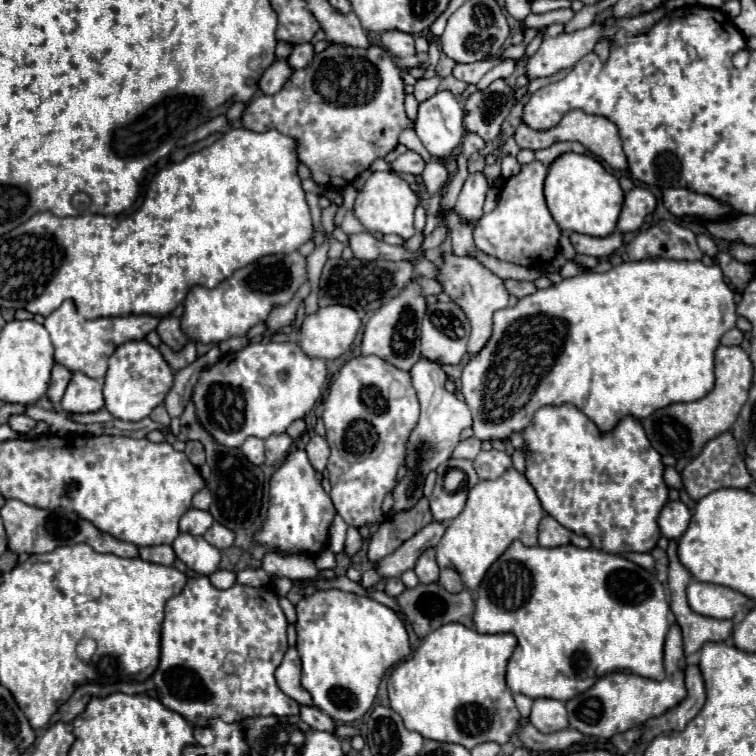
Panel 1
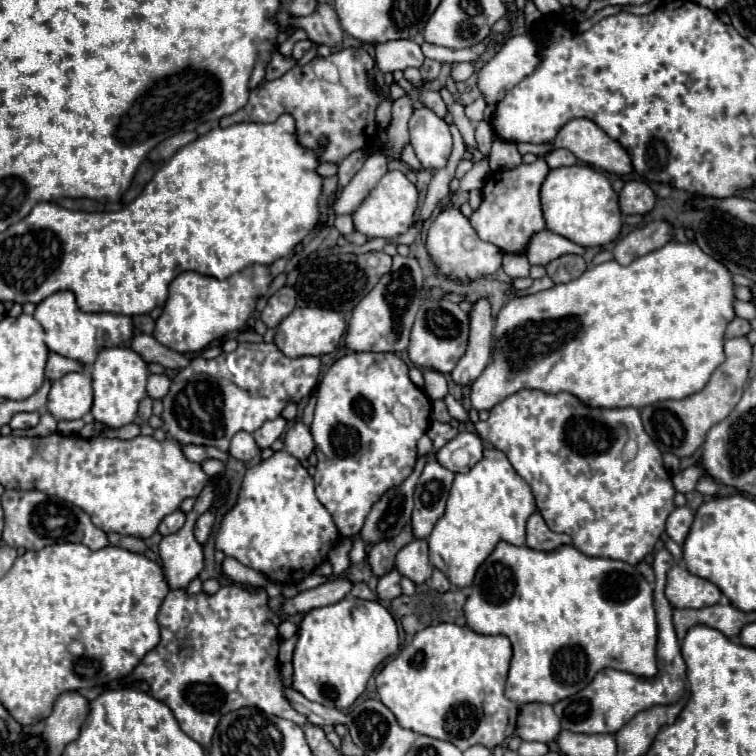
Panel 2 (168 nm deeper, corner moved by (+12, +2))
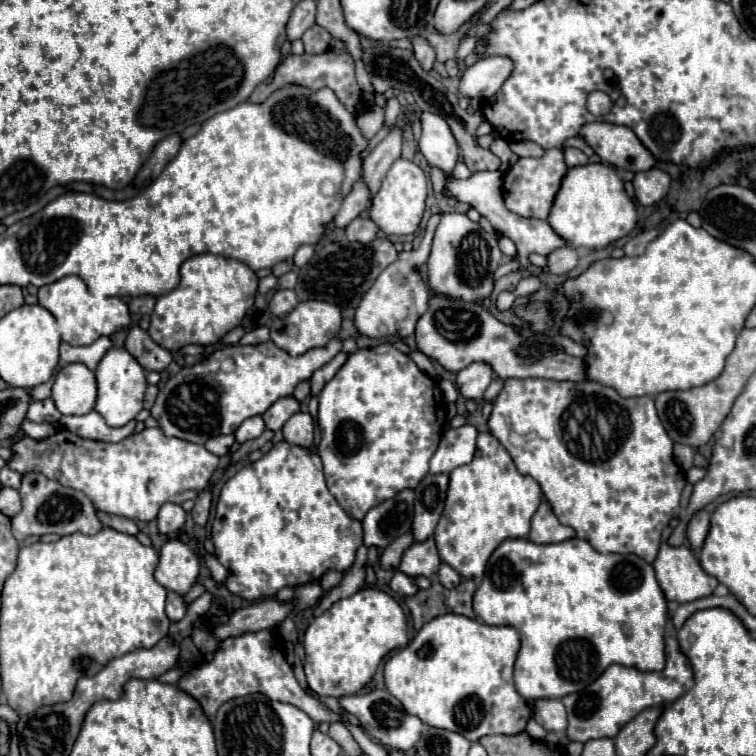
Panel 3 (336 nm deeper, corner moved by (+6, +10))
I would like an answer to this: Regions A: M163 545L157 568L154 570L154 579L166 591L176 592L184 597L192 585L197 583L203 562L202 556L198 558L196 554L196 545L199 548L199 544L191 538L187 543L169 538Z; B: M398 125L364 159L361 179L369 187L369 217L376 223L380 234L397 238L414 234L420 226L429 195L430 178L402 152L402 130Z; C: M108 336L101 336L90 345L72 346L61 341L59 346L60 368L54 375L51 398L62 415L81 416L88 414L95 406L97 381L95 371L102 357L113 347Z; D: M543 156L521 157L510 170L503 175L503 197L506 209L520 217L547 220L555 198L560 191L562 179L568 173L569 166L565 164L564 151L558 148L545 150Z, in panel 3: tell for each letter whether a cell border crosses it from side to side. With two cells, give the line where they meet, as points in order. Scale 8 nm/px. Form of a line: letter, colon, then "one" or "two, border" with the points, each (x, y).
A: one
B: two, border (403, 155), (389, 167), (379, 189), (372, 198)
C: two, border (60, 366), (65, 363), (78, 362), (94, 371)
D: one

